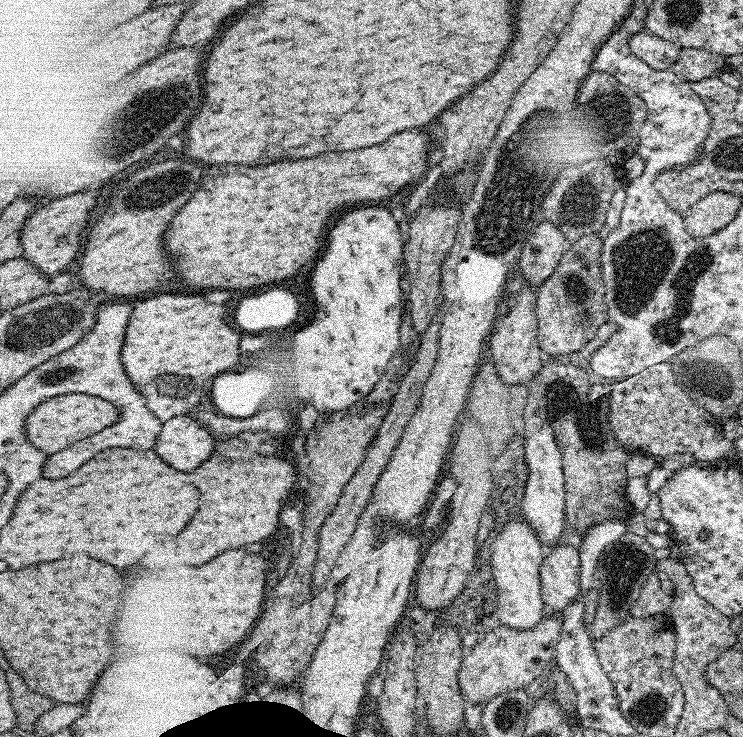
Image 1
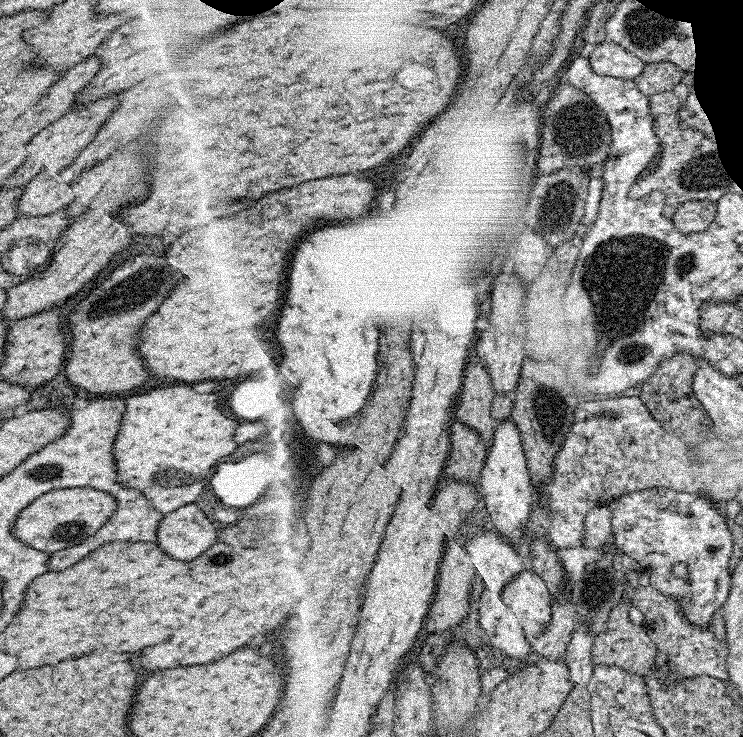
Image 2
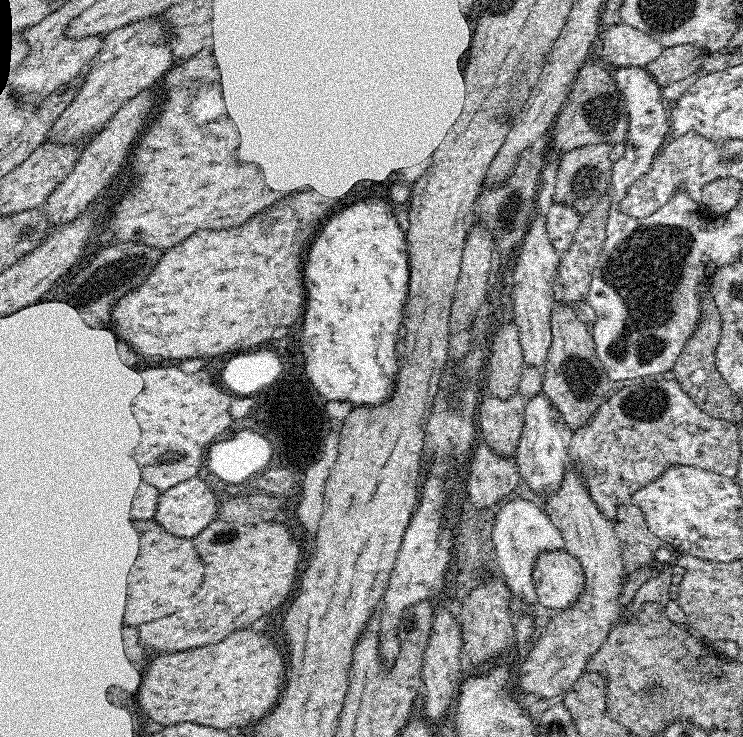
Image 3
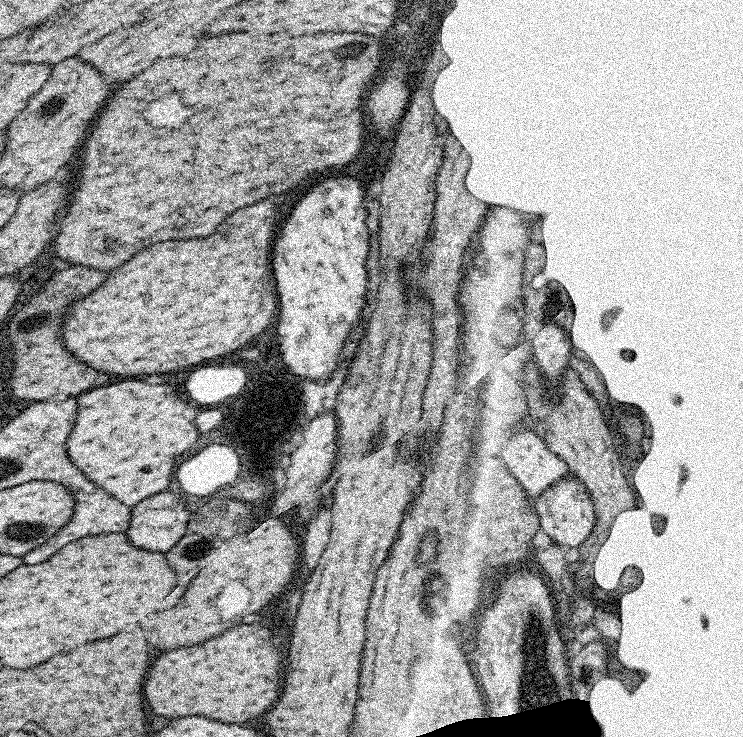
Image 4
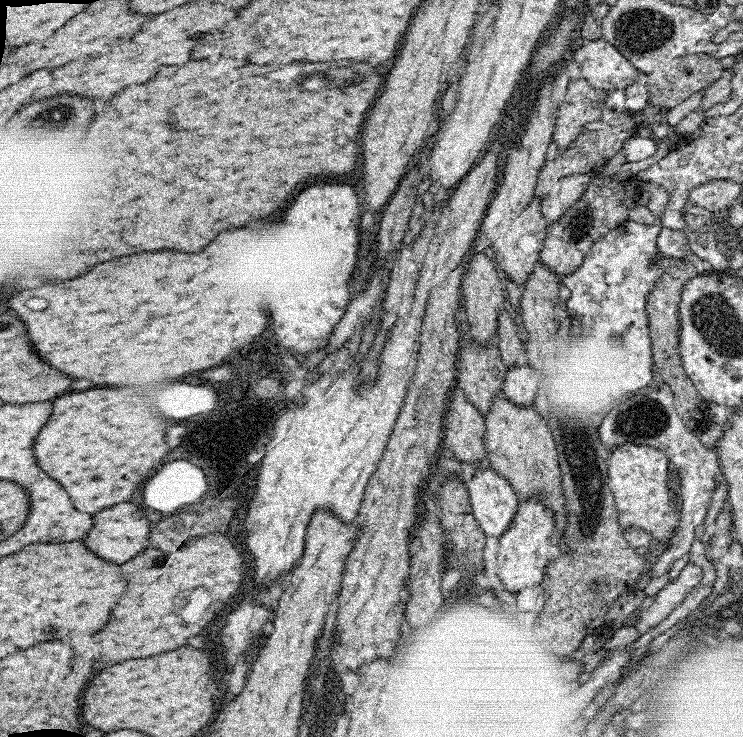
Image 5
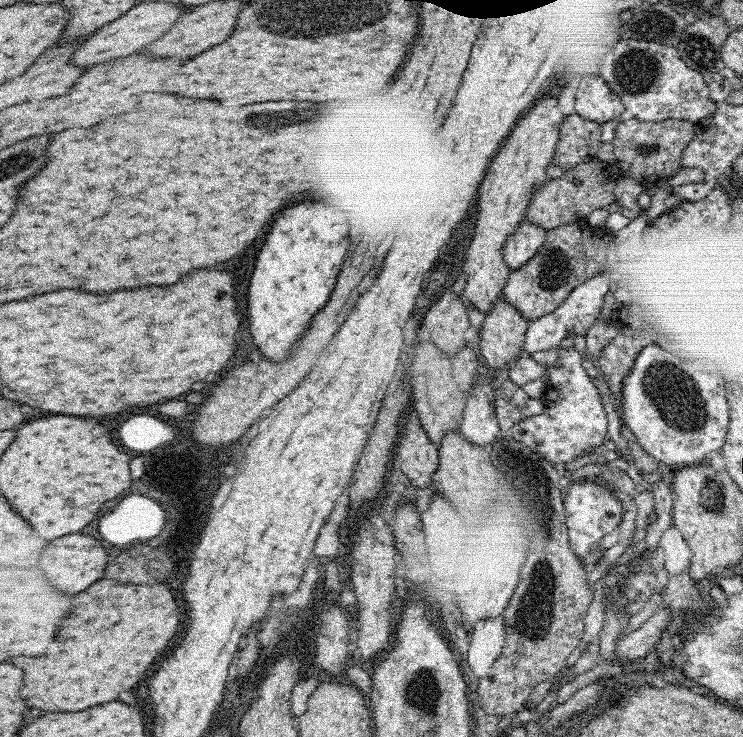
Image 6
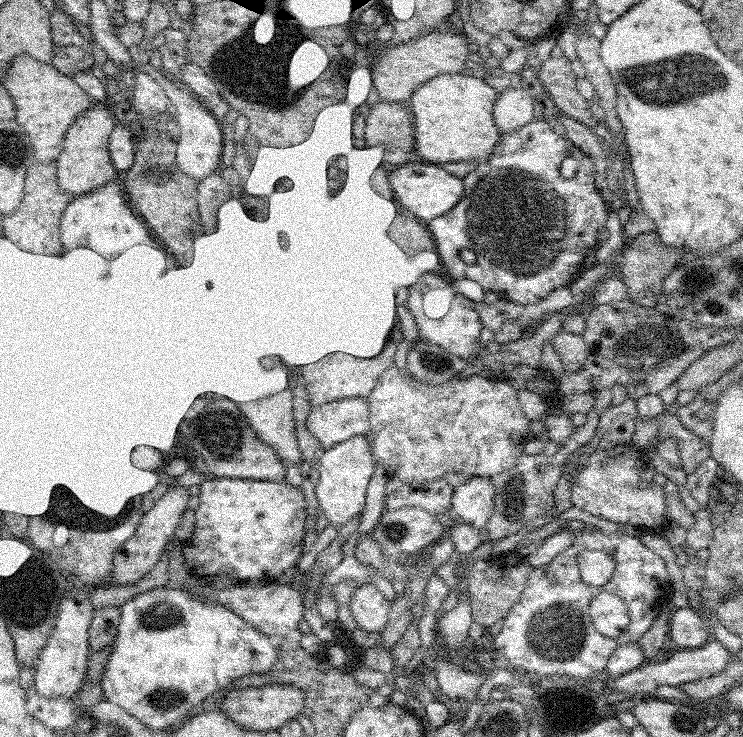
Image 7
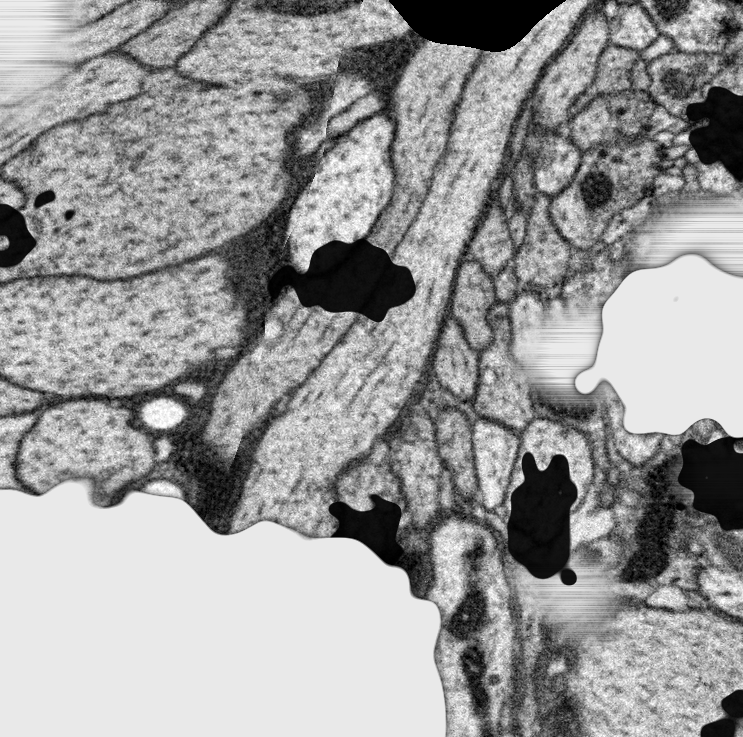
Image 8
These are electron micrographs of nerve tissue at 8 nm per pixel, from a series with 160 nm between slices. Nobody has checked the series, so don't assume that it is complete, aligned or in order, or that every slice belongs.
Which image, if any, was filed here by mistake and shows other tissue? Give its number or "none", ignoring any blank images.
7

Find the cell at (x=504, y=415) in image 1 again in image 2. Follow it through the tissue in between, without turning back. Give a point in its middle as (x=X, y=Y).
(x=474, y=406)

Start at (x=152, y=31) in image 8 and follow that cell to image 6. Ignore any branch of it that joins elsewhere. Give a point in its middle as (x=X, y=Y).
(x=197, y=30)

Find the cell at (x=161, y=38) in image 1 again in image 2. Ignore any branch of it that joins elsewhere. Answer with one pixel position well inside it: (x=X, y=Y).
(x=54, y=189)

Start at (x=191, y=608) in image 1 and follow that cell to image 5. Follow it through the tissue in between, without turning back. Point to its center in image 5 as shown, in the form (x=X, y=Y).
(x=166, y=698)

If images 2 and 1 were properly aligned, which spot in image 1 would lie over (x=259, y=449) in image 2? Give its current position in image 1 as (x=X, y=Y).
(x=240, y=368)

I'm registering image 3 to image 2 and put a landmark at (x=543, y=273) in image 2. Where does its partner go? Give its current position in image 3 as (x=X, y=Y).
(x=575, y=265)

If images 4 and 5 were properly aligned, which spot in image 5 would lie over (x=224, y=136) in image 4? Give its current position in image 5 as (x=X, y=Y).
(x=236, y=149)

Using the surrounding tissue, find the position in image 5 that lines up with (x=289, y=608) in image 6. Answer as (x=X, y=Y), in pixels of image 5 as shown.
(x=334, y=556)

